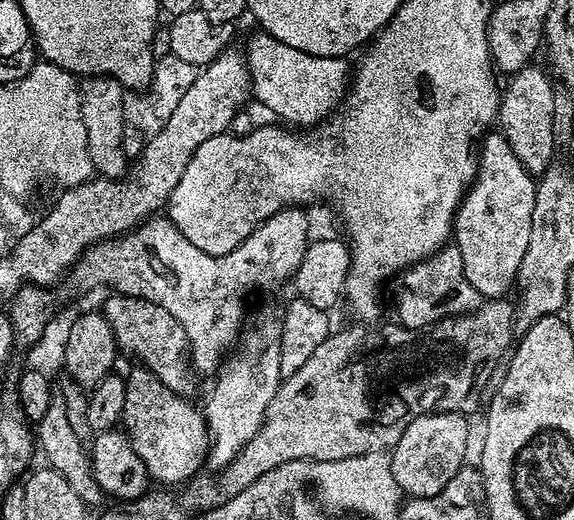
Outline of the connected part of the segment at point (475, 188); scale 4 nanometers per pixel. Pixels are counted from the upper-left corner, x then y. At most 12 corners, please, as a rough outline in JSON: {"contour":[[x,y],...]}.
{"contour":[[502,132],[477,149],[453,244],[480,298],[516,284],[537,181]]}

